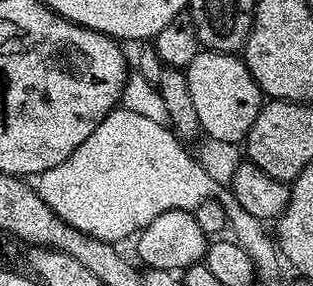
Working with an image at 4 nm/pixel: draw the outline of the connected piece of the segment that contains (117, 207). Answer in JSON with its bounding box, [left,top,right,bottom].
[37,106,217,242]

